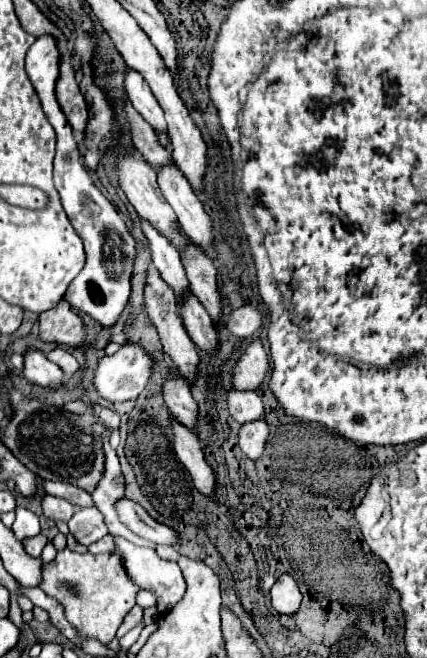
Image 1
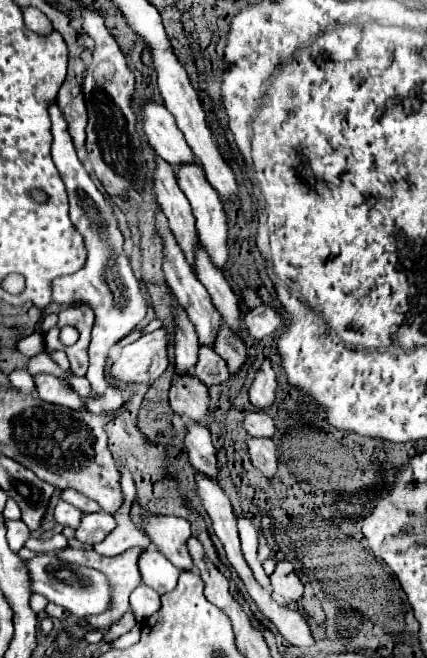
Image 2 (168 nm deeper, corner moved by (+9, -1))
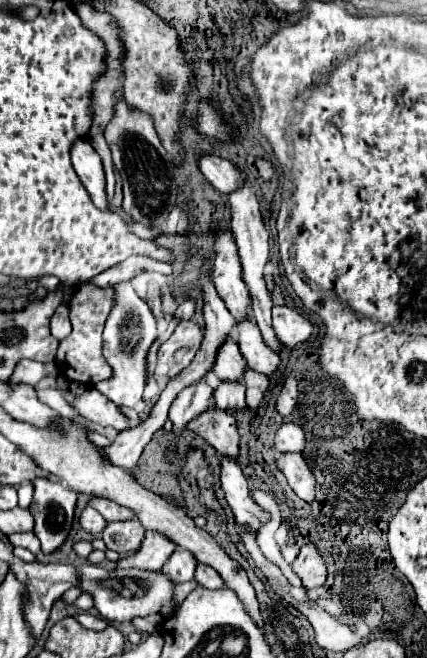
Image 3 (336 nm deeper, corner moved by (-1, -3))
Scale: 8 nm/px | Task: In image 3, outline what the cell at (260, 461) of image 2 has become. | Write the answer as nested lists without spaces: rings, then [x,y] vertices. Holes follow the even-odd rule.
[[[288,452],[288,454],[282,454],[278,460],[276,460],[276,466],[278,470],[286,476],[290,488],[306,502],[312,502],[314,500],[314,474],[310,470],[310,466],[306,464],[304,456],[302,454],[296,454],[296,452]]]

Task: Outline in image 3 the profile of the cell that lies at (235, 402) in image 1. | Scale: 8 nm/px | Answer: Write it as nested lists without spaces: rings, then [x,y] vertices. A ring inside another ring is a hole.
[[[286,422],[276,430],[274,446],[278,452],[302,452],[304,450],[304,432],[300,426]]]

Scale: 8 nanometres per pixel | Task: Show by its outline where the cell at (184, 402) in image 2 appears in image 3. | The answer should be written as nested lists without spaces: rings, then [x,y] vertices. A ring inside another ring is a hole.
[[[208,408],[198,418],[186,424],[186,430],[202,436],[210,446],[214,446],[222,456],[238,456],[238,432],[236,420],[228,410]]]

